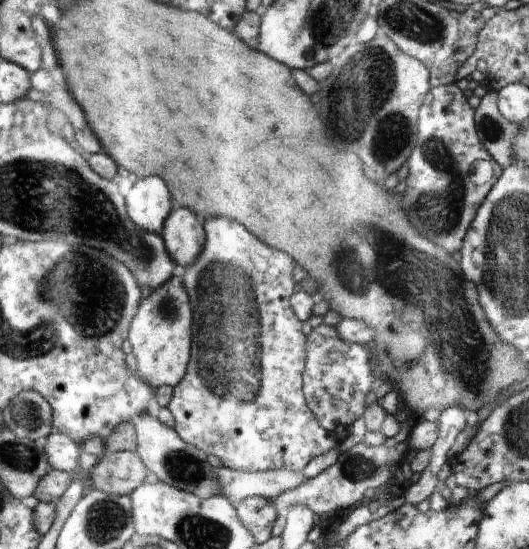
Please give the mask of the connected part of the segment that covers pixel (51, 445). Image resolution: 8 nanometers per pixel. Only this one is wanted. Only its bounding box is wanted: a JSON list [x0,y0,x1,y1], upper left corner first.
[48,432,82,470]

